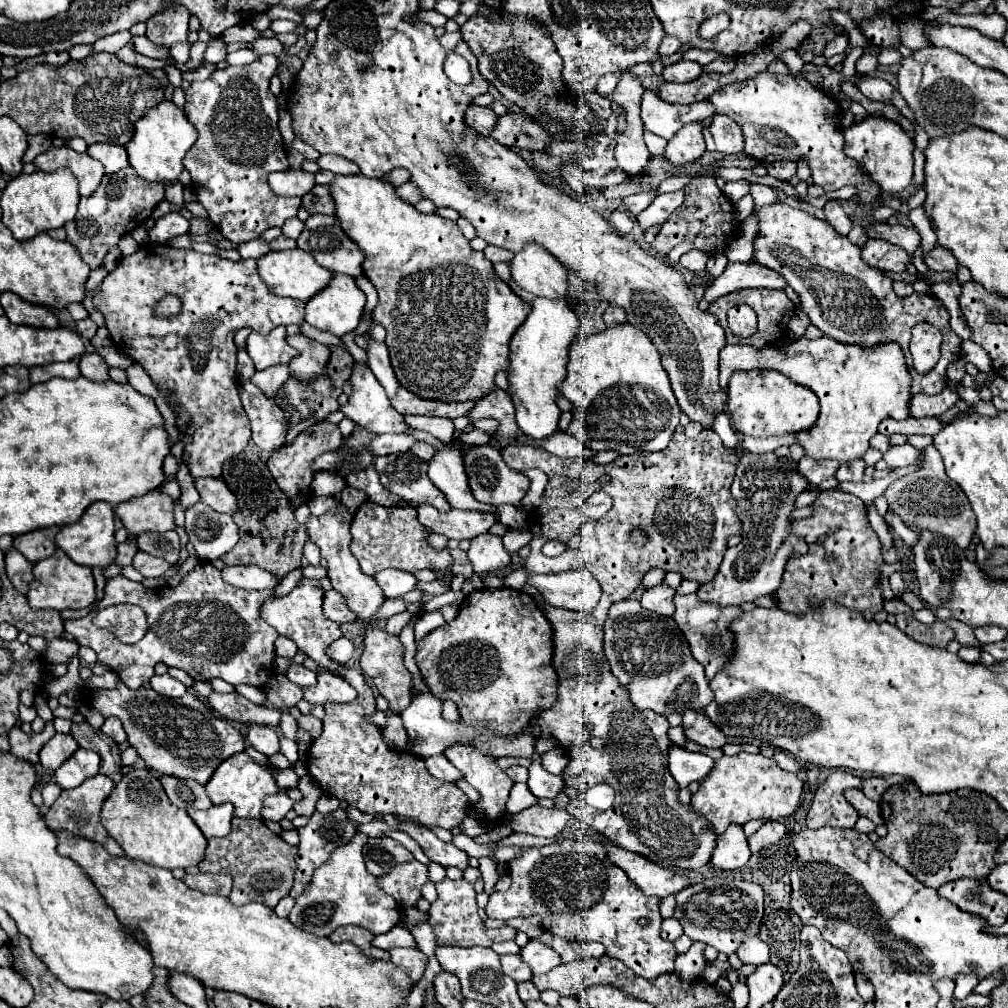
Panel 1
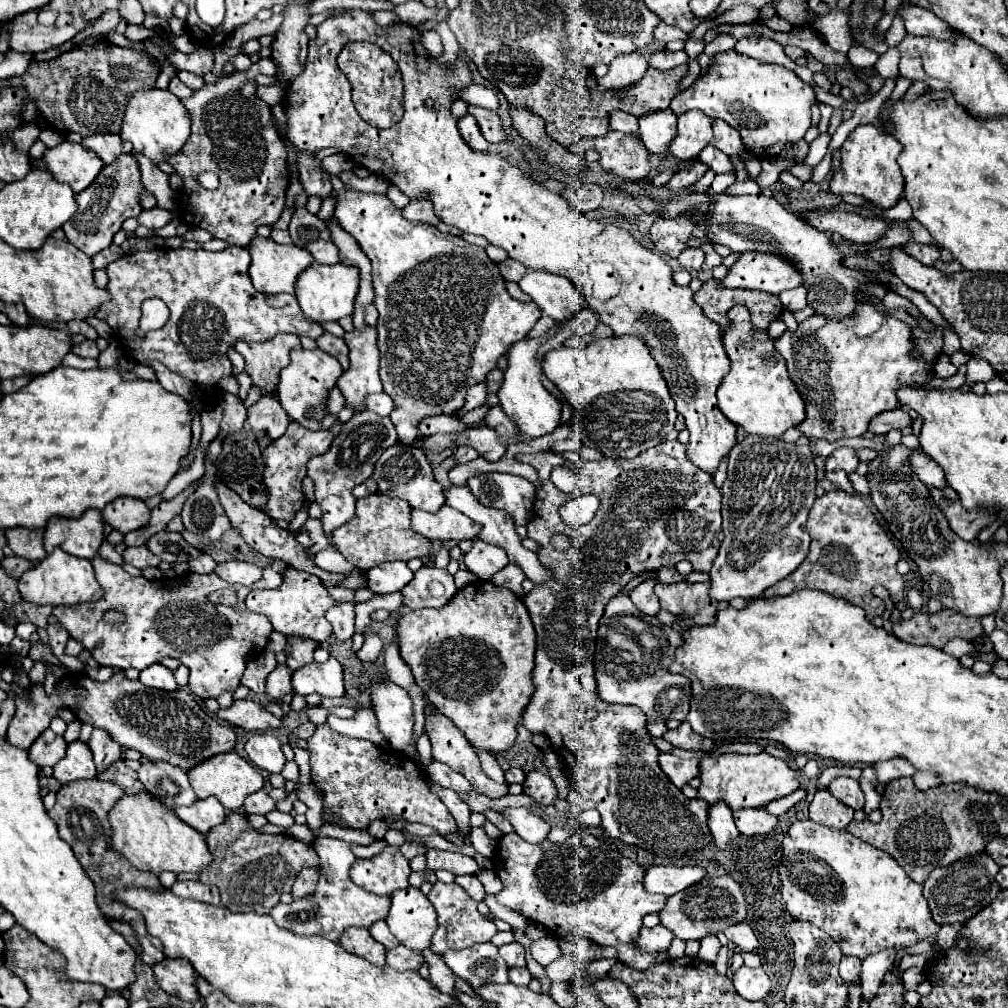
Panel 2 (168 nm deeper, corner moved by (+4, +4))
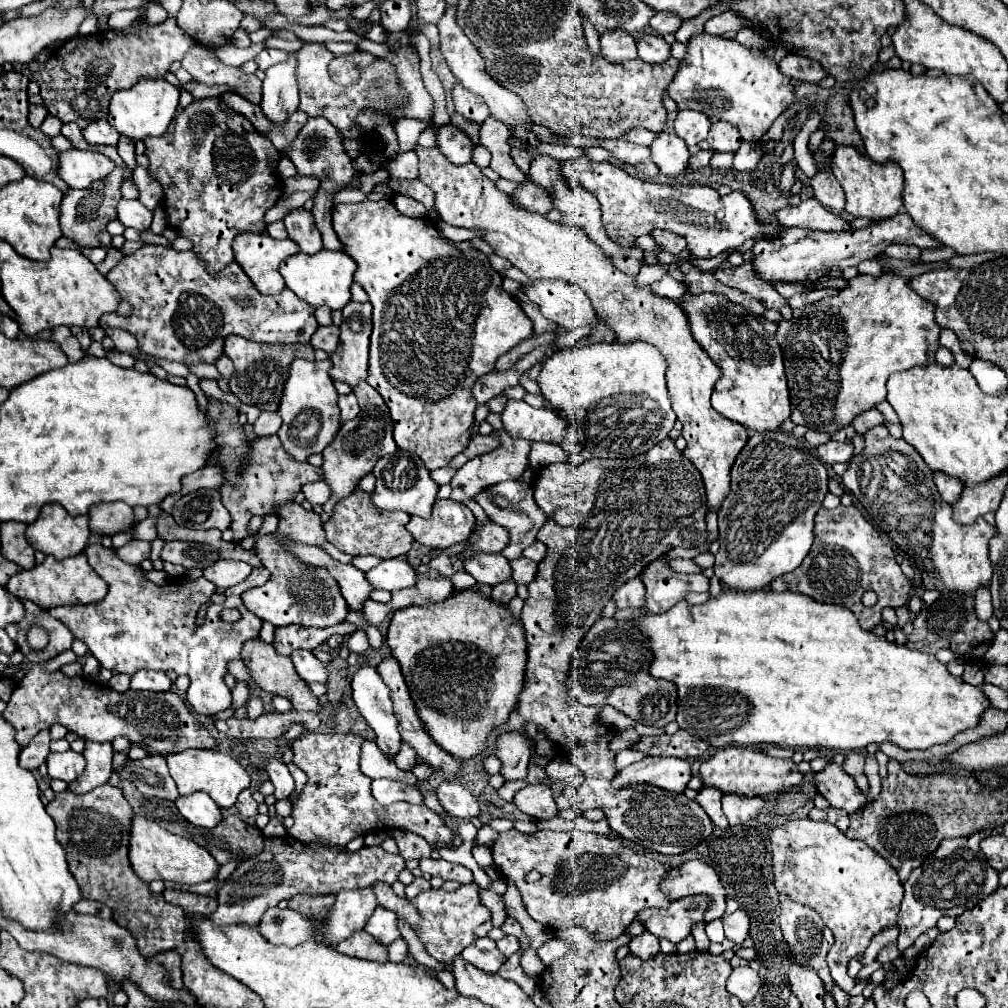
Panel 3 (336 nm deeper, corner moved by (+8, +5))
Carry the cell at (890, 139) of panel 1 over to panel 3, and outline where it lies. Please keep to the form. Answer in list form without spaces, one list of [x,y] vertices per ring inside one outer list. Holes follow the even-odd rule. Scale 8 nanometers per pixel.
[[[839,147],[835,151],[831,171],[845,191],[845,211],[851,213],[853,217],[867,217],[875,221],[875,219],[887,219],[899,213],[903,205],[903,199],[901,199],[903,175],[895,163],[887,163],[879,167],[869,157],[855,151],[853,147]]]

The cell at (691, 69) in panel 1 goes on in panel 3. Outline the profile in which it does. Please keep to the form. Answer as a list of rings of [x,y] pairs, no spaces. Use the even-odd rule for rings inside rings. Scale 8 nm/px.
[[[645,33],[637,37],[637,51],[639,59],[647,63],[663,63],[669,59],[669,45],[663,41],[663,37],[655,33]]]

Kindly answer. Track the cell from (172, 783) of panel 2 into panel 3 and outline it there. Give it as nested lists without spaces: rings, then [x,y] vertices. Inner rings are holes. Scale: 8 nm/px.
[[[149,755],[139,761],[129,759],[123,767],[117,767],[115,771],[119,773],[119,777],[129,779],[145,797],[169,801],[175,801],[179,797],[163,755]]]

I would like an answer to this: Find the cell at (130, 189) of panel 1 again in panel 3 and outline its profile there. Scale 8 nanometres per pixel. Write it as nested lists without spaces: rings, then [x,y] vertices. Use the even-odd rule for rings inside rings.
[[[115,167],[113,173],[109,173],[105,179],[91,183],[85,189],[69,189],[69,193],[63,197],[61,205],[61,229],[63,235],[77,241],[79,247],[99,247],[97,233],[105,229],[105,225],[113,219],[117,219],[117,203],[121,199],[121,183],[123,183],[123,169]]]

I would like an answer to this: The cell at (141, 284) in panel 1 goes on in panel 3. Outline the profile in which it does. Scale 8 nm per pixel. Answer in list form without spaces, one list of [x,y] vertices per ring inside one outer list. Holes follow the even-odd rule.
[[[143,245],[133,255],[123,257],[121,263],[109,271],[107,281],[119,291],[123,301],[133,305],[133,315],[121,317],[107,313],[99,325],[103,329],[117,327],[129,331],[137,337],[143,353],[159,359],[187,365],[199,361],[215,363],[223,353],[227,335],[249,337],[259,343],[309,343],[317,329],[311,305],[299,301],[287,287],[279,295],[259,293],[235,261],[213,279],[191,251],[175,253],[169,247]],[[241,295],[249,299],[247,309],[241,309],[235,301]]]

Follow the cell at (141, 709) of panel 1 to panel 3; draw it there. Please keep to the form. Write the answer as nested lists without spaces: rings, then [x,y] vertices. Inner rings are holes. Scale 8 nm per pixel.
[[[47,611],[39,615],[25,615],[17,625],[17,647],[25,655],[21,669],[25,677],[13,691],[3,717],[15,727],[15,741],[25,747],[39,731],[51,729],[51,725],[63,725],[71,733],[77,733],[85,741],[113,741],[117,737],[129,737],[133,745],[145,745],[149,751],[157,753],[179,753],[185,749],[213,749],[215,739],[209,731],[191,715],[179,695],[165,691],[125,691],[119,693],[111,687],[97,685],[83,677],[67,677],[61,671],[49,673],[45,669],[47,661],[57,657],[63,651],[71,649],[73,635],[71,631],[57,619],[53,619]],[[37,623],[43,625],[49,633],[49,645],[41,653],[35,653],[27,645],[27,629]]]

